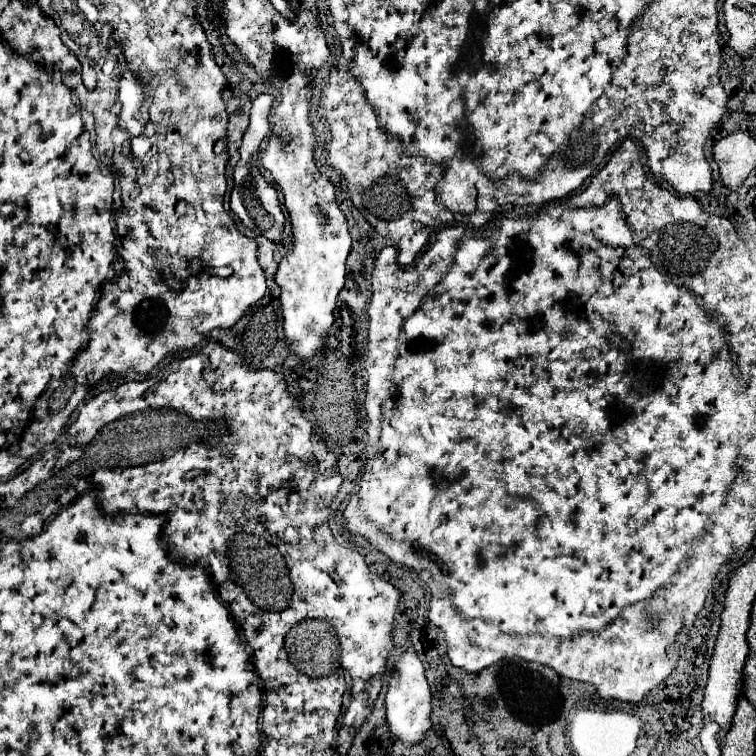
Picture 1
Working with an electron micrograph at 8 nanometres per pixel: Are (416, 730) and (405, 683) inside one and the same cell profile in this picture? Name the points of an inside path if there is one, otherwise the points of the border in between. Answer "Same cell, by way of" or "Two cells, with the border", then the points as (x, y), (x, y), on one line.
Same cell, by way of (414, 729), (403, 724)

